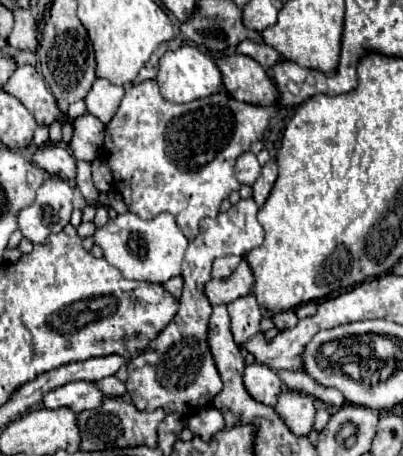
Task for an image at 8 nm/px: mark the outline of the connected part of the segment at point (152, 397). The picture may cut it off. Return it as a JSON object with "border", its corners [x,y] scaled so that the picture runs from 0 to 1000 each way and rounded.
{"border":[[[625,434],[596,439],[591,447],[571,452],[571,461],[546,465],[536,478],[506,478],[496,487],[496,509],[491,518],[471,531],[467,553],[457,561],[457,579],[452,579],[452,605],[457,605],[457,640],[447,654],[447,680],[437,684],[437,693],[427,697],[427,706],[407,719],[407,728],[397,728],[387,737],[387,746],[372,750],[372,759],[318,798],[318,816],[323,829],[313,838],[318,864],[333,882],[333,890],[342,899],[387,899],[402,895],[407,904],[447,904],[457,912],[476,912],[486,908],[491,895],[511,890],[526,882],[526,873],[551,855],[551,833],[541,820],[541,807],[531,798],[531,785],[521,776],[521,759],[516,759],[516,697],[526,689],[526,671],[521,662],[506,654],[506,623],[521,614],[521,588],[526,575],[546,561],[566,561],[566,557],[610,557],[625,544],[645,539],[655,526],[655,504],[645,496],[645,487],[635,482],[635,465],[640,452]]]}

